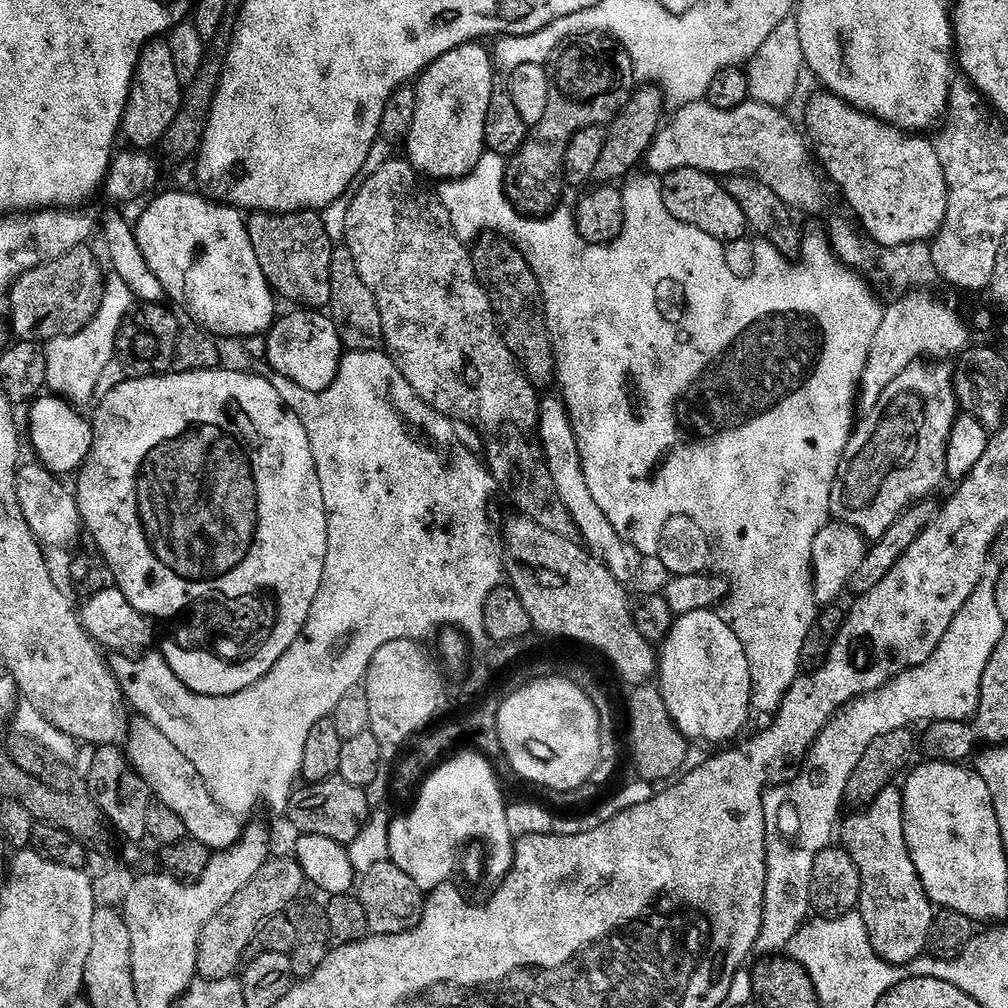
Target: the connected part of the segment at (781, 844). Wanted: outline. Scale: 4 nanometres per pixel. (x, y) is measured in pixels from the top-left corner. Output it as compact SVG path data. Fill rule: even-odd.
M988 574L985 575L984 580L979 584L979 586L974 590L974 594L970 594L970 598L966 602L966 606L962 606L962 610L958 614L958 618L954 618L954 622L950 622L950 630L946 630L946 638L942 638L942 642L938 646L938 650L934 650L934 654L930 657L930 659L925 662L924 664L919 664L916 668L911 668L910 670L906 670L901 674L901 676L895 676L885 688L880 688L877 692L871 692L868 696L860 696L856 700L851 700L851 702L846 705L844 708L840 709L839 712L836 713L835 716L832 717L832 720L824 727L822 730L822 734L819 738L816 739L814 742L814 746L811 750L808 751L808 758L804 761L802 767L800 768L800 776L798 779L792 781L791 784L782 784L779 786L772 786L767 789L764 793L764 817L766 818L766 854L768 855L768 877L766 878L766 898L764 899L764 921L762 922L762 930L758 934L758 942L756 943L756 951L755 955L760 958L776 958L781 955L787 949L788 944L794 938L794 934L798 931L803 924L809 919L810 916L810 909L812 908L812 895L810 894L810 878L814 874L814 858L818 858L818 854L825 846L831 845L833 843L834 837L837 835L838 832L838 816L836 820L836 816L832 812L836 812L840 808L840 800L842 804L842 797L844 796L844 791L846 790L846 782L850 782L850 774L854 774L854 770L858 766L858 762L862 762L862 754L866 754L866 750L870 746L870 742L874 742L874 738L882 738L882 734L890 734L890 730L898 730L899 728L912 728L916 726L916 723L919 720L924 720L923 722L939 722L941 720L963 720L967 721L969 718L975 717L976 708L980 705L980 691L982 690L982 678L980 677L982 671L982 665L986 662L990 662L990 654L994 654L994 646L996 645L998 639L998 627L996 628L996 624L998 625L998 621L1000 620L1000 615L998 614L998 605L994 598L994 586L996 585L996 578L995 575Z

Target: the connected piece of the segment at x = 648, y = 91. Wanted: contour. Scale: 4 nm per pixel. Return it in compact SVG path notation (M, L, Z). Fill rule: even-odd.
M641 83L629 96L626 106L616 115L615 120L607 125L606 146L603 147L602 158L594 169L594 177L602 178L604 180L601 181L604 182L620 182L616 180L622 179L639 160L641 163L652 148L656 133L665 123L664 108L666 109L666 101L663 89L655 84Z

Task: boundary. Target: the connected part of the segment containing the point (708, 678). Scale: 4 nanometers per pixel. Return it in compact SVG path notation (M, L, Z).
M707 608L694 610L685 616L677 616L672 621L672 628L658 648L658 687L670 710L670 718L676 728L689 742L705 740L708 744L724 746L744 728L748 715L753 715L752 675L750 662L738 634L734 634L731 624L719 611Z

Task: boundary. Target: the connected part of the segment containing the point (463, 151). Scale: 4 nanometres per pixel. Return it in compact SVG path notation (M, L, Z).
M473 42L458 46L454 50L442 54L442 58L438 58L429 66L429 68L425 68L418 77L418 83L415 85L415 87L417 86L416 109L412 112L412 129L408 132L408 153L406 153L406 156L412 167L416 169L417 173L423 174L425 177L435 178L440 182L446 180L458 180L460 177L467 176L469 172L476 169L480 157L483 156L486 151L484 131L486 130L486 110L490 106L490 94L492 93L492 82L494 79L494 73L492 73L492 68L494 69L494 60L490 55L489 49L484 49L482 45L483 43Z

